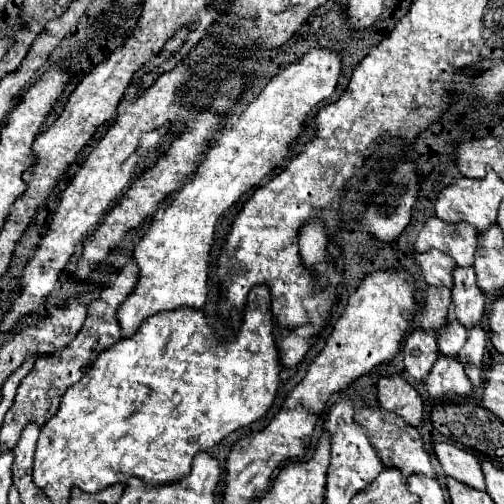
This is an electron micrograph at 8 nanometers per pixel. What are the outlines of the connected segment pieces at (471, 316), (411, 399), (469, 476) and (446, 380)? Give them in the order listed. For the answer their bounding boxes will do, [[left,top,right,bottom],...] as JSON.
[[453,268,485,328],[377,376,423,426],[435,442,485,490],[423,356,473,398]]

